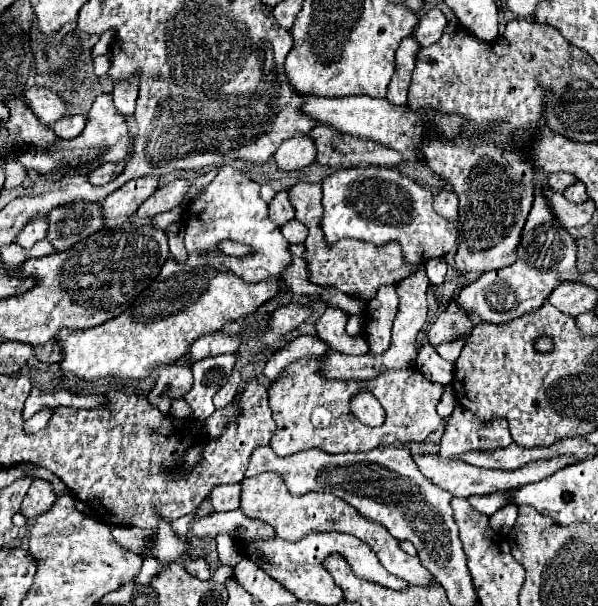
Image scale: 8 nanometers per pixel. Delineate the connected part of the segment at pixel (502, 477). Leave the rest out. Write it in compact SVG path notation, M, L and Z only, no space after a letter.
M412 453L414 461L418 463L420 471L432 479L436 485L444 487L446 491L450 491L454 497L470 497L470 495L488 495L488 493L496 493L496 491L504 491L506 487L518 487L522 483L534 483L538 479L544 479L546 475L552 475L554 471L574 463L570 457L558 457L558 459L550 459L550 461L542 461L542 463L530 463L518 471L492 471L492 469L480 469L480 467L472 467L468 463L462 461L442 461L438 459L438 455L420 455L420 453Z

